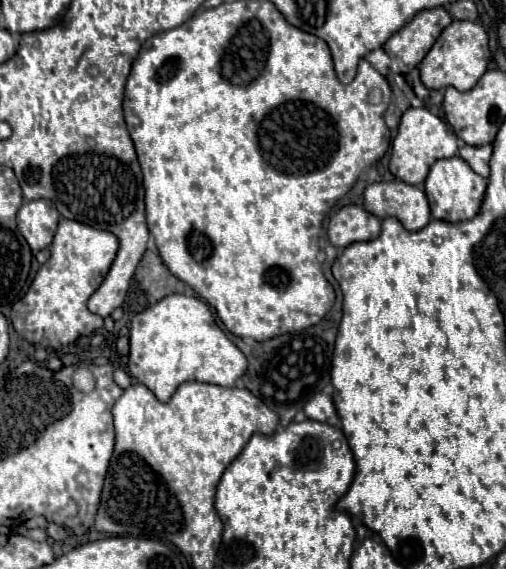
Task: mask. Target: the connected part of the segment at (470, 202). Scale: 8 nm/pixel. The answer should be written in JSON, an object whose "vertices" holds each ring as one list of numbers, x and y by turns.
{"vertices":[[454,155,450,159,440,159,430,167,424,187,426,187,426,197,430,203,432,217,440,221,458,223,458,221,472,219,478,213,482,197,484,197,484,189,486,189,486,179,474,173,470,165,462,161,462,157]]}

